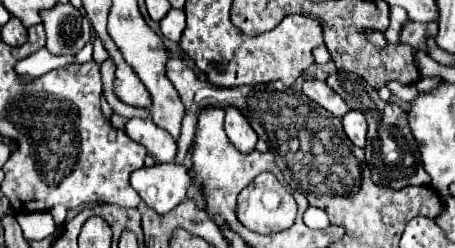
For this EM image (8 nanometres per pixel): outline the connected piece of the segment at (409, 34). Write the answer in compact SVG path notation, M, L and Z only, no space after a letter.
M408 22L402 30L402 42L410 44L416 50L424 50L426 52L426 38L435 37L438 33L438 24L435 22L418 23Z

